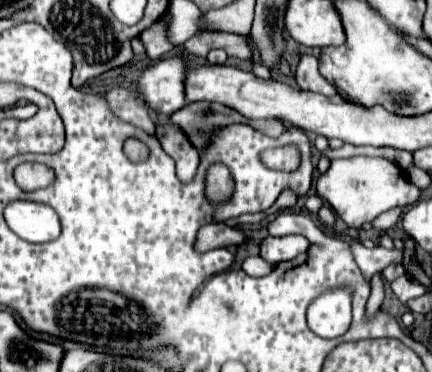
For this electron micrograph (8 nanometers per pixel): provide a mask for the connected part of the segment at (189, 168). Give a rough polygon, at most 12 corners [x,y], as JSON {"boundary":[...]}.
{"boundary":[[158,125],[162,149],[176,161],[180,181],[190,181],[198,167],[198,151],[186,133]]}

